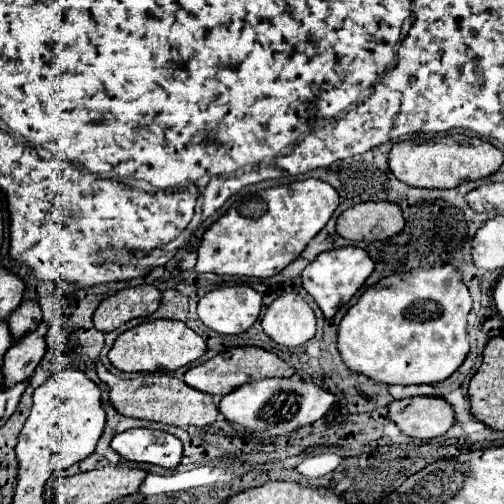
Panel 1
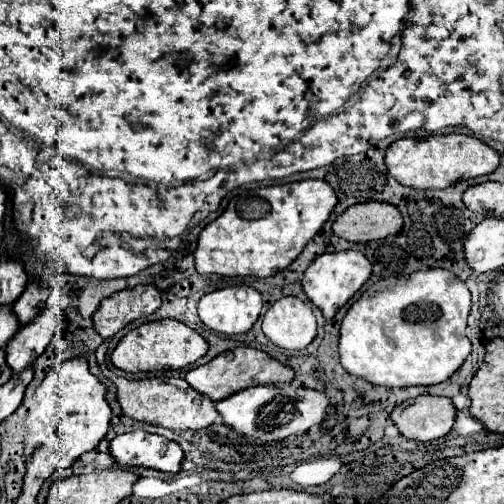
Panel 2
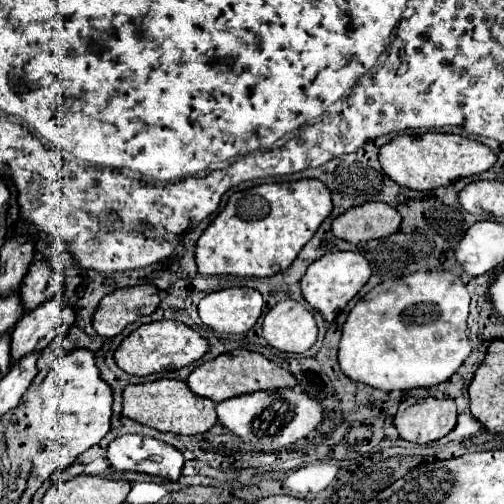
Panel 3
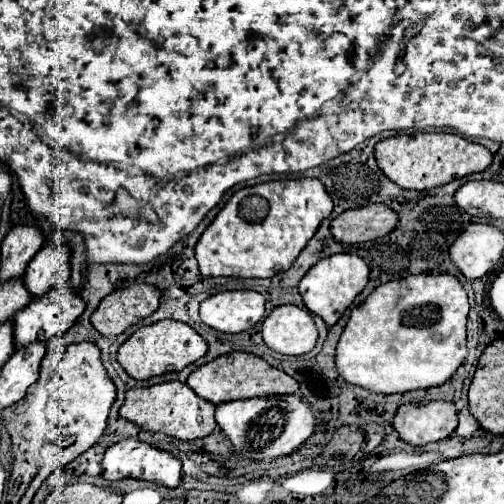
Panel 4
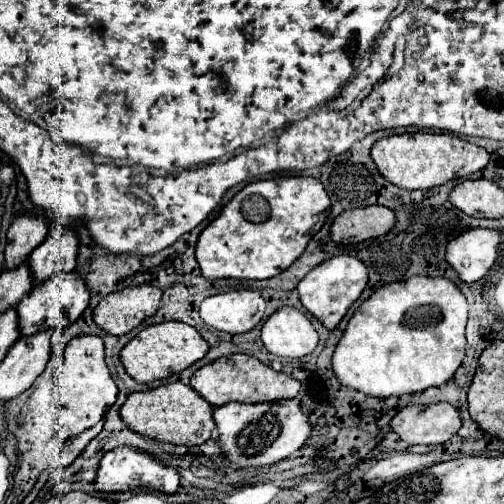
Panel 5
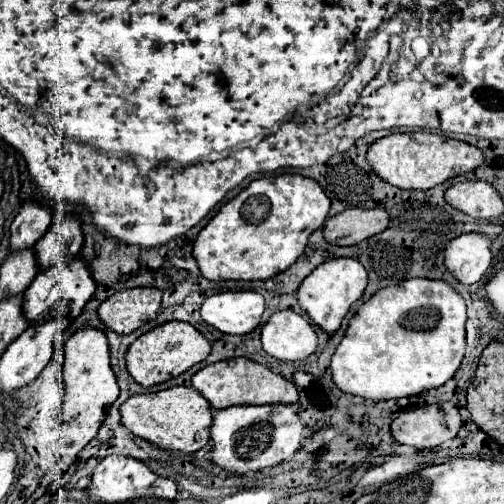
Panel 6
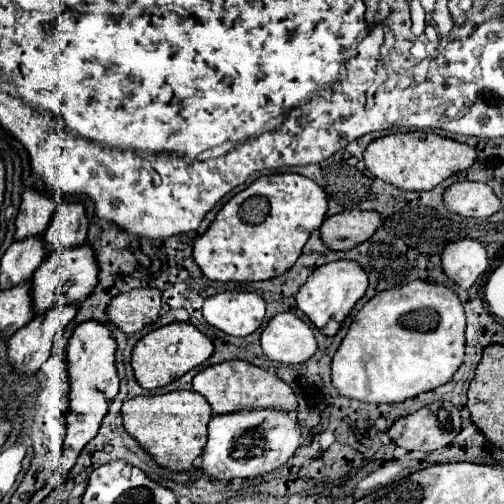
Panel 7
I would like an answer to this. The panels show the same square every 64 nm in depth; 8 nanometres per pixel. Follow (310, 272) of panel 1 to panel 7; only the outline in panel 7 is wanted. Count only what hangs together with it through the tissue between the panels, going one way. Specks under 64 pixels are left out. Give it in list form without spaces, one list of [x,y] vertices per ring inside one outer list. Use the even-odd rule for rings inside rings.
[[[352,260],[328,262],[308,276],[306,284],[296,294],[296,304],[318,330],[322,330],[326,336],[334,336],[340,330],[344,318],[354,308],[354,304],[364,296],[366,288],[368,288],[368,276],[360,268],[360,264]]]

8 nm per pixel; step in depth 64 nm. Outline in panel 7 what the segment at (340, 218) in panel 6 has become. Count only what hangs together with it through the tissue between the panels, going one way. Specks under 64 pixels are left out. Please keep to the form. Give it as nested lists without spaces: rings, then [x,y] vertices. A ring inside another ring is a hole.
[[[340,212],[324,220],[320,226],[322,242],[330,250],[350,250],[368,240],[382,220],[378,212]]]

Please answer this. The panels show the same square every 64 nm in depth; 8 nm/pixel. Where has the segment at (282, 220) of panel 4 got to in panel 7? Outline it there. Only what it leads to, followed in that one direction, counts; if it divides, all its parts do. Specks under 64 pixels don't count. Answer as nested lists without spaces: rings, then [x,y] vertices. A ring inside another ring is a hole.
[[[270,174],[254,180],[246,190],[228,200],[216,214],[208,230],[194,242],[194,260],[208,280],[216,282],[256,282],[270,280],[294,266],[312,230],[320,228],[328,210],[324,190],[300,174]]]

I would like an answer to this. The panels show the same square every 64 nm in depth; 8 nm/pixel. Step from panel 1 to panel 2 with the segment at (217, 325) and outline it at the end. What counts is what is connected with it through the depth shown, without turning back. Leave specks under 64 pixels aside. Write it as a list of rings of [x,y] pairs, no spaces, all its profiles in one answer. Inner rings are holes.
[[[228,286],[200,298],[198,316],[214,332],[244,334],[262,312],[262,296],[250,286]]]

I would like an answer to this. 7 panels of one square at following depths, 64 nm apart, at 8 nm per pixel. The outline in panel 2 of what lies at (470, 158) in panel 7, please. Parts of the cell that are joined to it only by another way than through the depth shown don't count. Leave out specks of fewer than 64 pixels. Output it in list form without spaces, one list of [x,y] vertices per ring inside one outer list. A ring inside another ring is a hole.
[[[444,134],[430,136],[426,140],[414,142],[412,138],[402,138],[390,144],[386,150],[388,174],[394,176],[400,184],[410,188],[450,188],[460,180],[478,178],[494,172],[500,164],[500,154],[474,136],[464,134]]]

